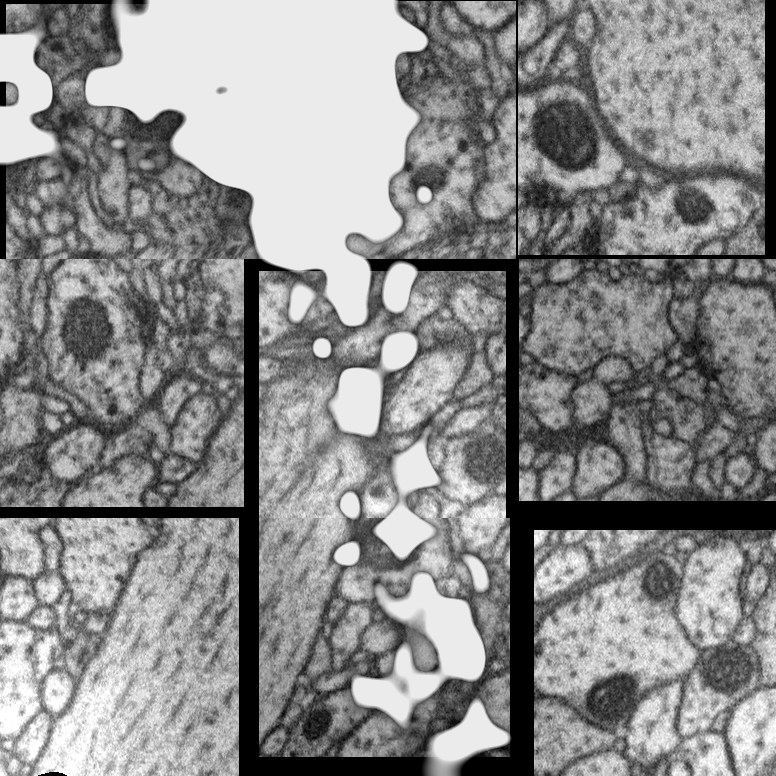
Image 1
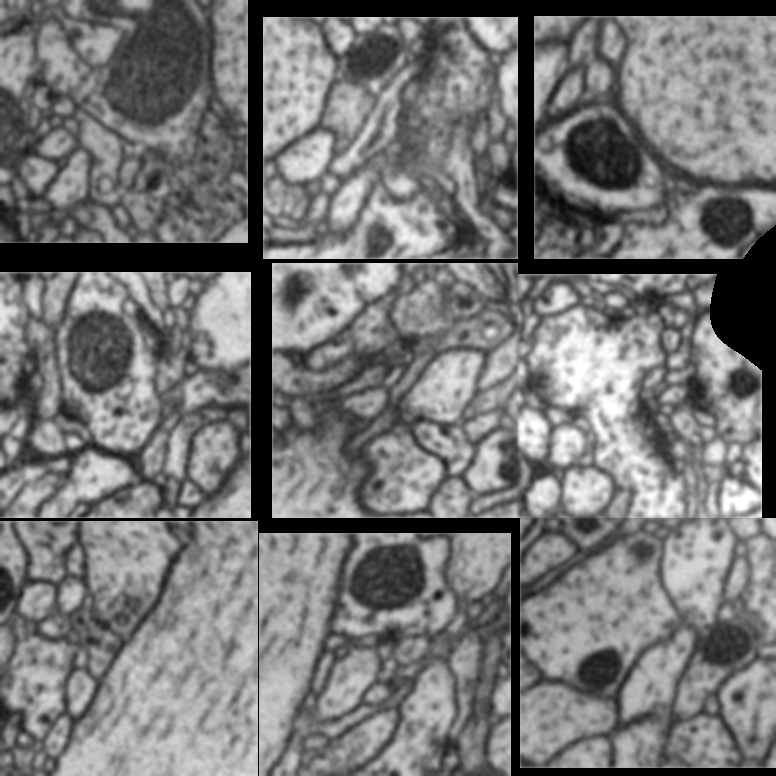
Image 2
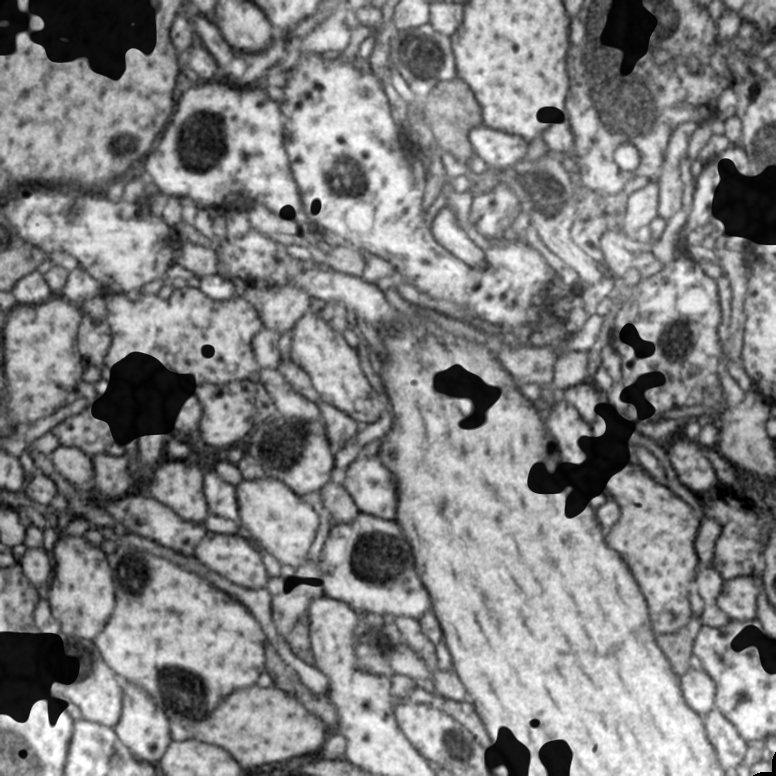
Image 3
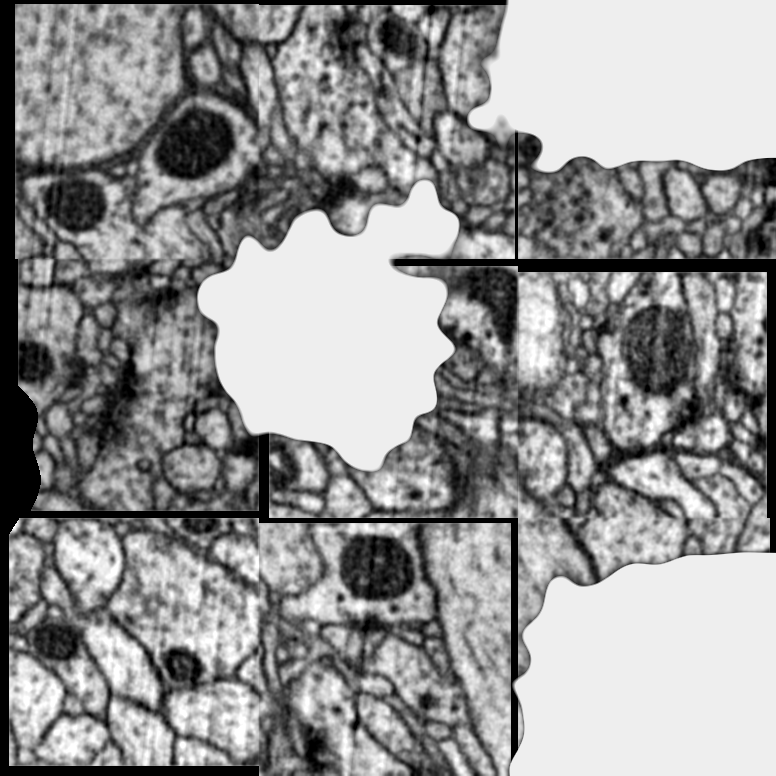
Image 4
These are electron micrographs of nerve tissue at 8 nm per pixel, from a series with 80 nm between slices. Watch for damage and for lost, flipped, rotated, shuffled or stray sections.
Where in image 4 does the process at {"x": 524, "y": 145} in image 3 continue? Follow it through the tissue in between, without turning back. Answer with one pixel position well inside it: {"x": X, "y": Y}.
{"x": 462, "y": 145}

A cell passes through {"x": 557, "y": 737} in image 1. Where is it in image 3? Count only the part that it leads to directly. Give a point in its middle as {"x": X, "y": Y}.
{"x": 256, "y": 726}

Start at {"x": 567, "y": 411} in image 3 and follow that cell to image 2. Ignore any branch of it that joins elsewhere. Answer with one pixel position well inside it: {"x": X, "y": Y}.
{"x": 215, "y": 449}

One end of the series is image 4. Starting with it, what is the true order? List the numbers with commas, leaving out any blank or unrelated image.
4, 2, 1, 3

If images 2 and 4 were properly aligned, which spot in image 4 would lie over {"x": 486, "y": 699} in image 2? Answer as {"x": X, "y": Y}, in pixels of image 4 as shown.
{"x": 275, "y": 689}

